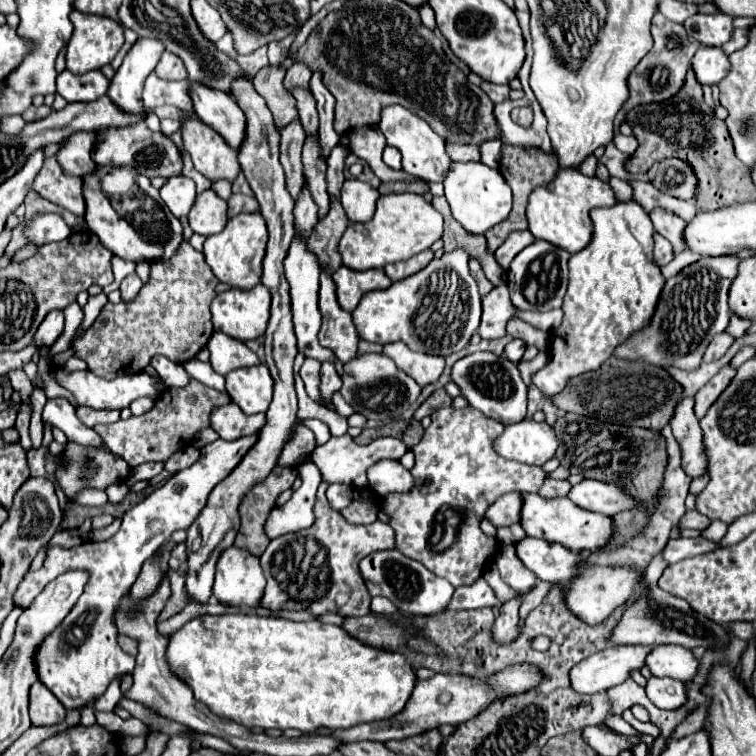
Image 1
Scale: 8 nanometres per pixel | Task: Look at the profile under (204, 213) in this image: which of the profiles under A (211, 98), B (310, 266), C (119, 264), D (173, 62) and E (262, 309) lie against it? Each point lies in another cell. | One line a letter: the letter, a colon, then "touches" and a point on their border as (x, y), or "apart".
A: apart
B: apart
C: apart
D: apart
E: apart

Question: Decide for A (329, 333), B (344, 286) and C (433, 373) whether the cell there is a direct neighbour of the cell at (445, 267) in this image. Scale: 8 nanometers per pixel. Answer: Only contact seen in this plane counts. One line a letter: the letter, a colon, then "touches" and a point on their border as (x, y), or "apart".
A: touches (355, 326)
B: touches (370, 291)
C: touches (413, 349)

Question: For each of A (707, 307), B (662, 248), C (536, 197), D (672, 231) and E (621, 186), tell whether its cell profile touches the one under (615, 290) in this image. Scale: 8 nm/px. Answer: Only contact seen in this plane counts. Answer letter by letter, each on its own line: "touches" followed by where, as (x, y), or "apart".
A: touches (643, 325)
B: touches (653, 251)
C: touches (591, 225)
D: touches (651, 222)
E: touches (624, 200)

